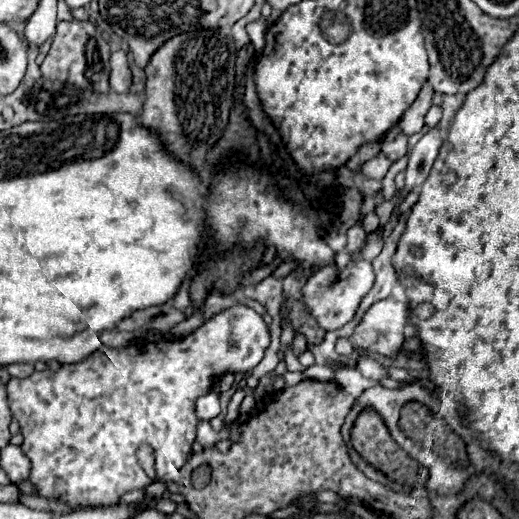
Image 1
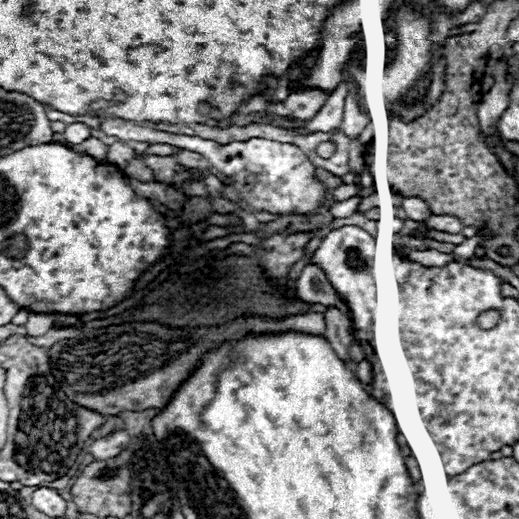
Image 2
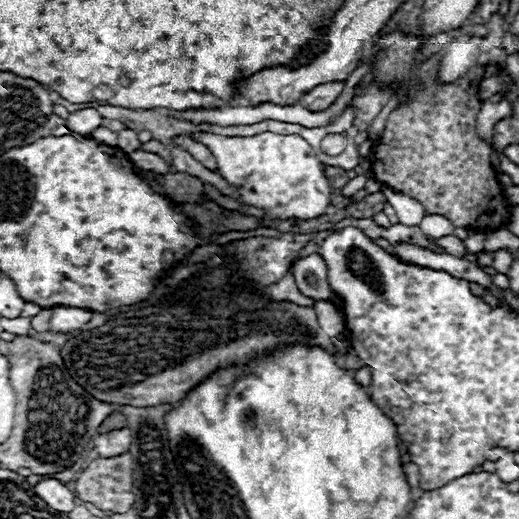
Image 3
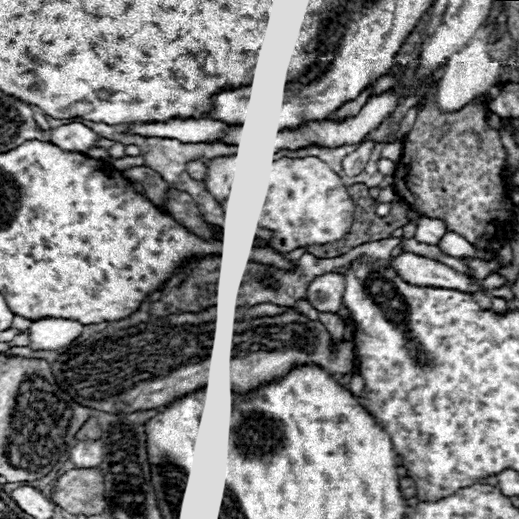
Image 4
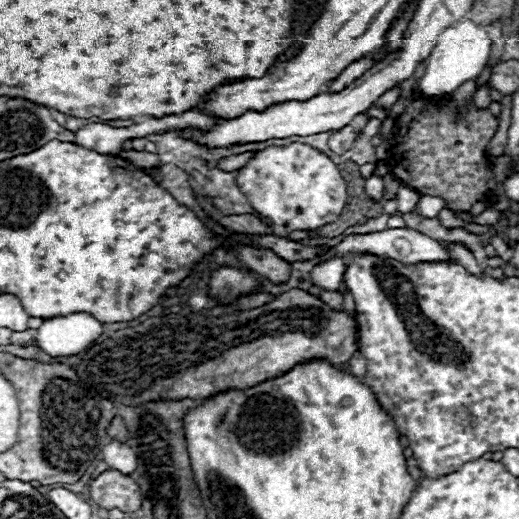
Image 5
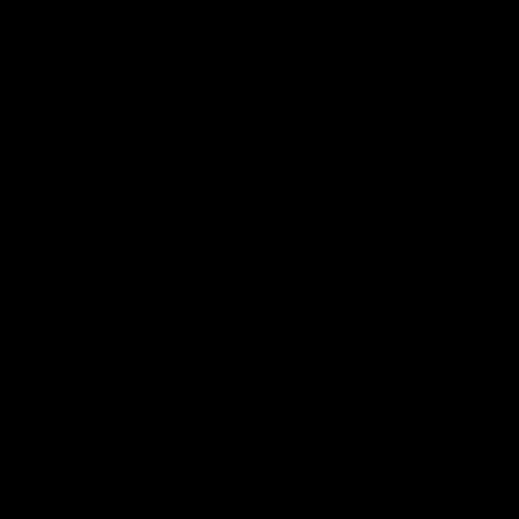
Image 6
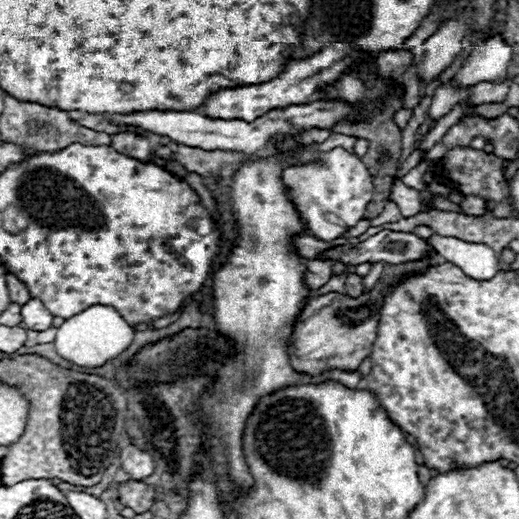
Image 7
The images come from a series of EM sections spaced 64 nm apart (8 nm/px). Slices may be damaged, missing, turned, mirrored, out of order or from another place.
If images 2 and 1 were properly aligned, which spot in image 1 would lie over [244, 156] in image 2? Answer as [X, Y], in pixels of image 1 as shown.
[359, 275]

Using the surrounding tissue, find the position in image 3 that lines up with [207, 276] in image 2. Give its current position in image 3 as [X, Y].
[216, 274]

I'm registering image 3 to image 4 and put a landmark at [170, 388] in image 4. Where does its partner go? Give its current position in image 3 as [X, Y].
[191, 381]

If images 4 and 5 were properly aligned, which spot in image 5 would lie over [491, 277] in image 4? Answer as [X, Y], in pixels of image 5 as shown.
[488, 253]

